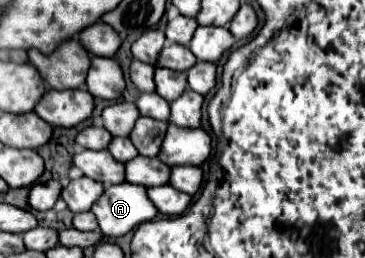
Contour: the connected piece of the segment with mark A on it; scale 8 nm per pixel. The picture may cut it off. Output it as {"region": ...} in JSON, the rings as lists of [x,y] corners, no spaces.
{"region":[[[120,183],[106,187],[104,195],[92,205],[92,213],[106,237],[120,237],[140,223],[152,221],[158,209],[150,203],[146,187]]]}

